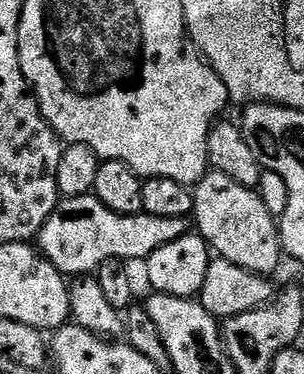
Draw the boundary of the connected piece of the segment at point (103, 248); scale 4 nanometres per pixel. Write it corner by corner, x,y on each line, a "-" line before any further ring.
88,194
60,199
59,204
53,210
53,214
39,232
37,247
42,252
43,257
49,262
53,262
53,266
57,266
57,270
64,276
78,278
98,273
99,267
110,260
146,261
147,257
153,254
153,250
161,250
161,246
165,246
165,242
173,242
177,238
188,235
188,232
189,224
187,220
181,218
153,218
146,214
122,216
113,210
109,210
109,206
102,204
94,194

